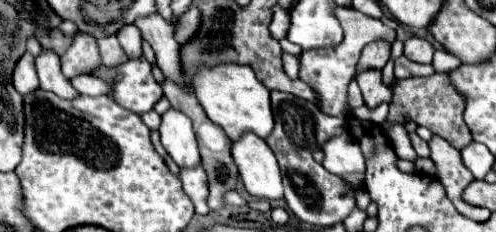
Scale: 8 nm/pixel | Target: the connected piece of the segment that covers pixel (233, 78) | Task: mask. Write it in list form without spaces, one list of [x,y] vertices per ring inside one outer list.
[[[228,64],[224,68],[200,68],[200,72],[196,74],[196,96],[208,118],[214,124],[222,126],[232,142],[236,142],[246,132],[254,132],[256,136],[266,140],[274,130],[270,90],[256,80],[250,66]]]

